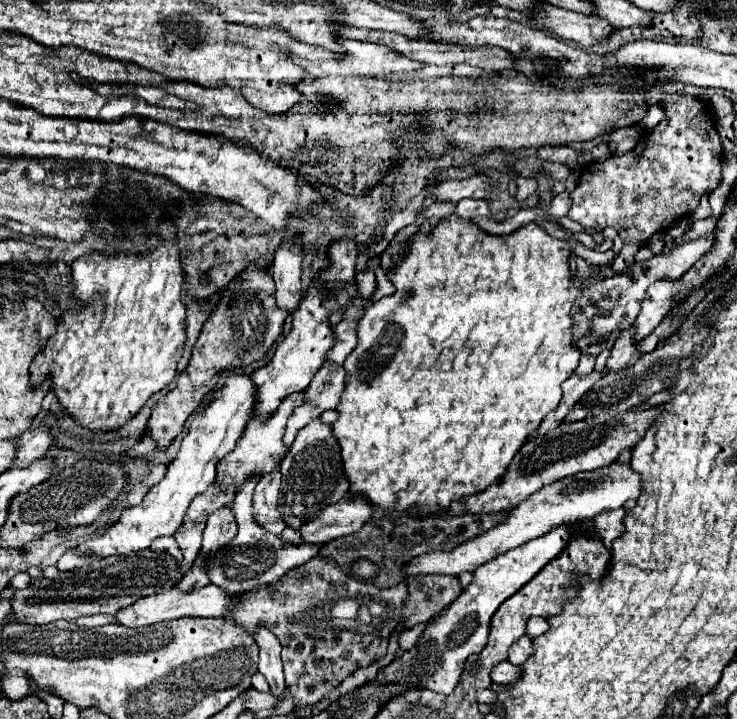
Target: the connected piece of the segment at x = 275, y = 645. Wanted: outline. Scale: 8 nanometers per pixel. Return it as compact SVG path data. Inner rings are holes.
M258 625L258 629L252 633L252 637L254 637L254 641L260 647L258 671L266 677L266 681L270 685L270 691L274 695L280 695L286 689L284 673L282 673L282 659L280 659L282 645L274 637L274 633L268 631L264 625Z

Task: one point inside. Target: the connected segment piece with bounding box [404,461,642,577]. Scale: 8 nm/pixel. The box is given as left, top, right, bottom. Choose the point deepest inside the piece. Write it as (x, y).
(581, 497)

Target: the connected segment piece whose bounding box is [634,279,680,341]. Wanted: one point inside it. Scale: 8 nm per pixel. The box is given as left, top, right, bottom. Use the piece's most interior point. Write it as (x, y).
(658, 301)

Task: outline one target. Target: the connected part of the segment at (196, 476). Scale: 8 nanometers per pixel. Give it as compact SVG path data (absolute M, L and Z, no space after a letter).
M250 375L228 377L226 385L220 391L216 391L214 401L204 409L204 413L198 413L192 419L190 429L182 439L182 447L176 459L168 465L164 479L146 493L146 497L138 507L128 507L122 513L122 517L100 539L90 539L78 545L76 551L80 555L92 553L98 557L128 555L130 551L148 549L156 537L174 535L176 529L182 525L184 513L192 503L192 499L214 483L216 463L236 447L236 441L242 437L248 421L252 421L256 395L258 389L252 383Z

